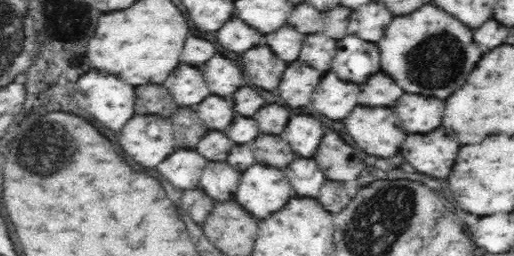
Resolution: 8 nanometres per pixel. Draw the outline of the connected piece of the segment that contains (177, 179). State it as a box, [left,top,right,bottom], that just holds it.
[158,151,206,189]

